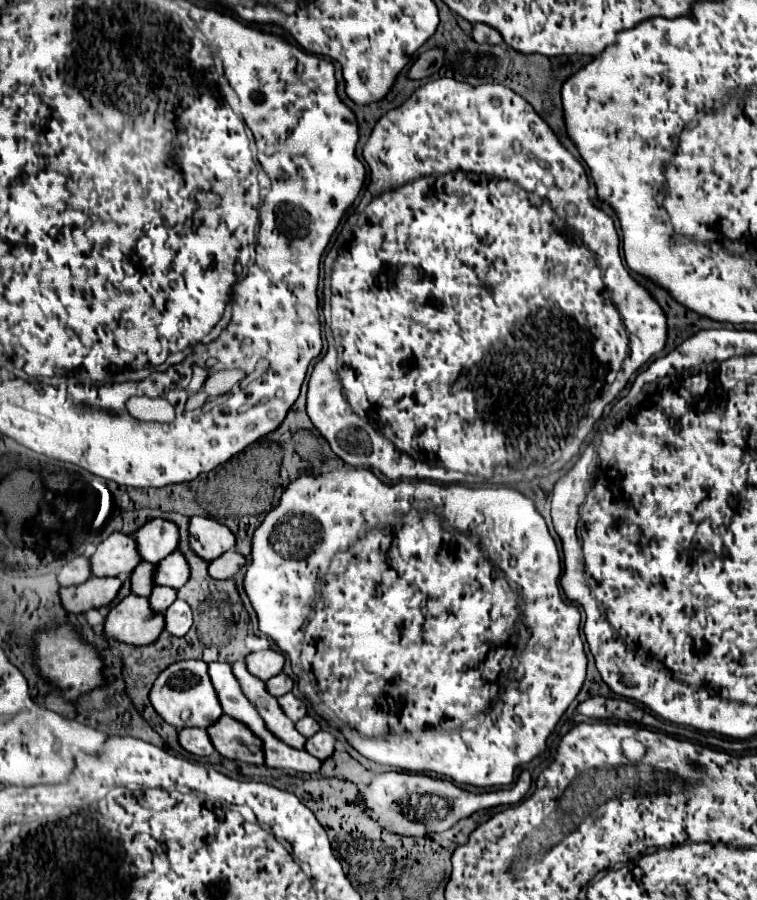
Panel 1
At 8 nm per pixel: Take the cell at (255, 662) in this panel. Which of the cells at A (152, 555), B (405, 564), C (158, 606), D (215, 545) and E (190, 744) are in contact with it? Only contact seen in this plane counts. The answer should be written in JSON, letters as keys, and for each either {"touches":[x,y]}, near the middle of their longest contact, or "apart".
{"A":"apart","B":{"touches":[281,652]},"C":"apart","D":"apart","E":"apart"}

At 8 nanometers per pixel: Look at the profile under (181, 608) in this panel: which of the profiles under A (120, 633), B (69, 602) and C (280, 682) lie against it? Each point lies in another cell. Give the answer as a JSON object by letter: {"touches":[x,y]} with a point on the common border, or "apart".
{"A":{"touches":[163,623]},"B":"apart","C":"apart"}

